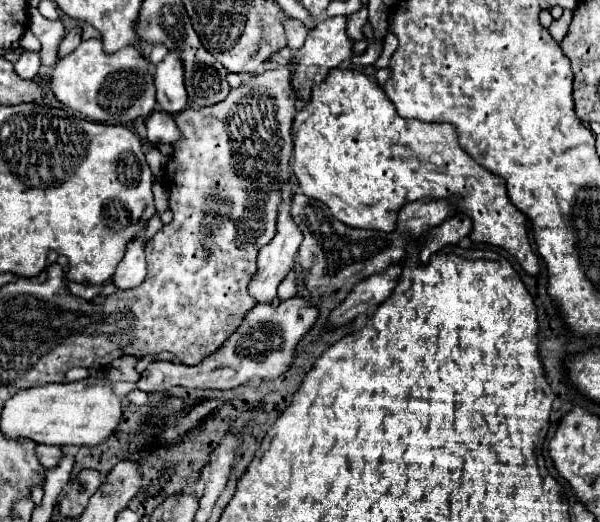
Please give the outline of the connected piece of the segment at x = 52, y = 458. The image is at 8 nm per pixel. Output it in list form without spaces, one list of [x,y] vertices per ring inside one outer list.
[[[37,446],[37,458],[41,460],[41,464],[45,468],[53,468],[59,464],[61,460],[61,448],[53,448],[53,446]]]

